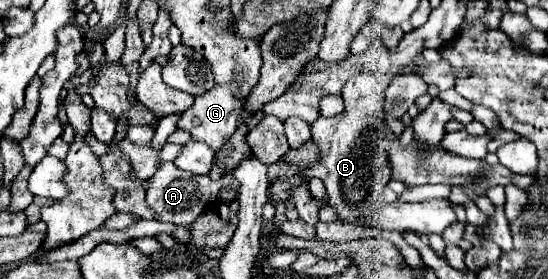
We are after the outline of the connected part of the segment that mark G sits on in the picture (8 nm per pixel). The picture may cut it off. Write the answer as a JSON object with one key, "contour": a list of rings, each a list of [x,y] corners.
{"contour":[[[232,81],[232,85],[214,85],[212,91],[202,93],[200,97],[194,99],[194,105],[182,113],[178,127],[192,133],[194,141],[204,141],[210,149],[216,151],[220,149],[224,139],[238,129],[244,103],[246,101],[240,101],[240,97],[236,97],[236,81]]]}

